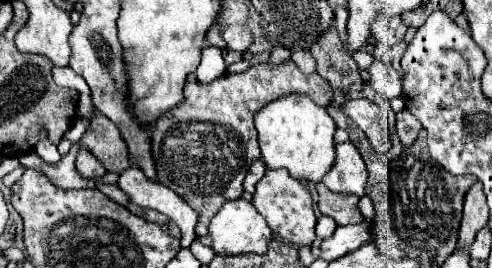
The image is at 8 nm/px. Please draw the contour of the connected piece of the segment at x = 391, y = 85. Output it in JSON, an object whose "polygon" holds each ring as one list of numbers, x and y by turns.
{"polygon":[[374,60,372,66,368,68,370,72,370,86,386,96,386,98,396,98,400,96,400,74,394,70,394,66,390,62,380,62]]}

